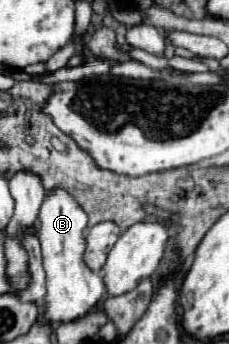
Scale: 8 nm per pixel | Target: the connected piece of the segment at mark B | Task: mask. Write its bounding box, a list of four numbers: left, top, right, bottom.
[36,189,106,323]

